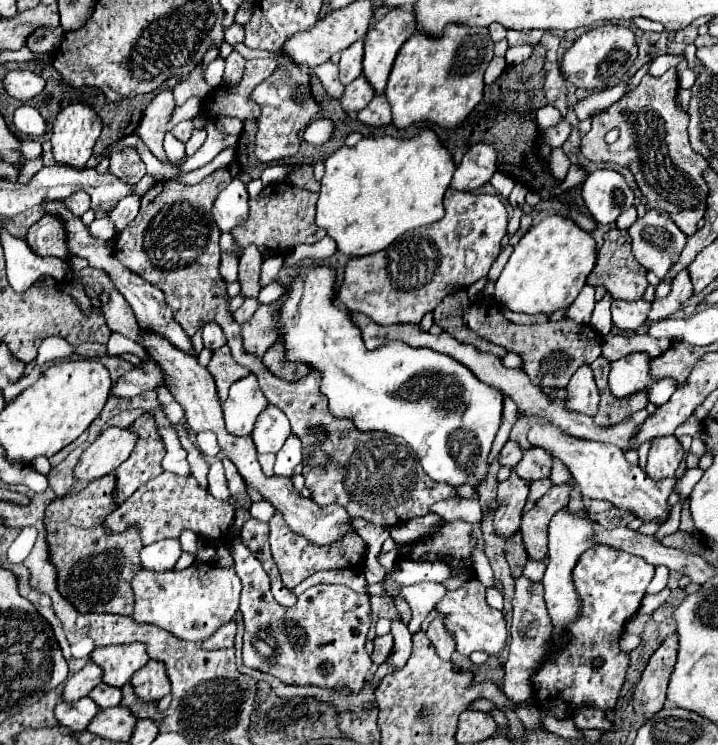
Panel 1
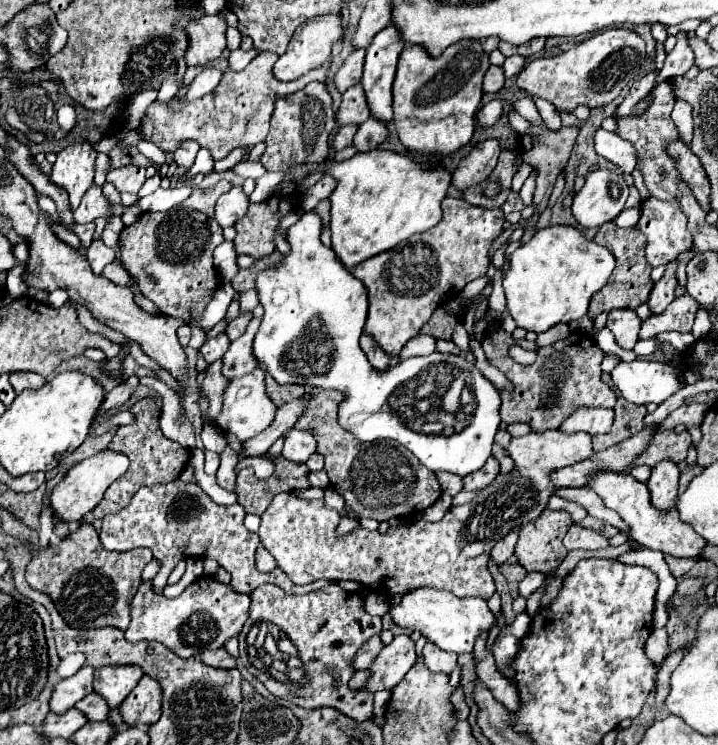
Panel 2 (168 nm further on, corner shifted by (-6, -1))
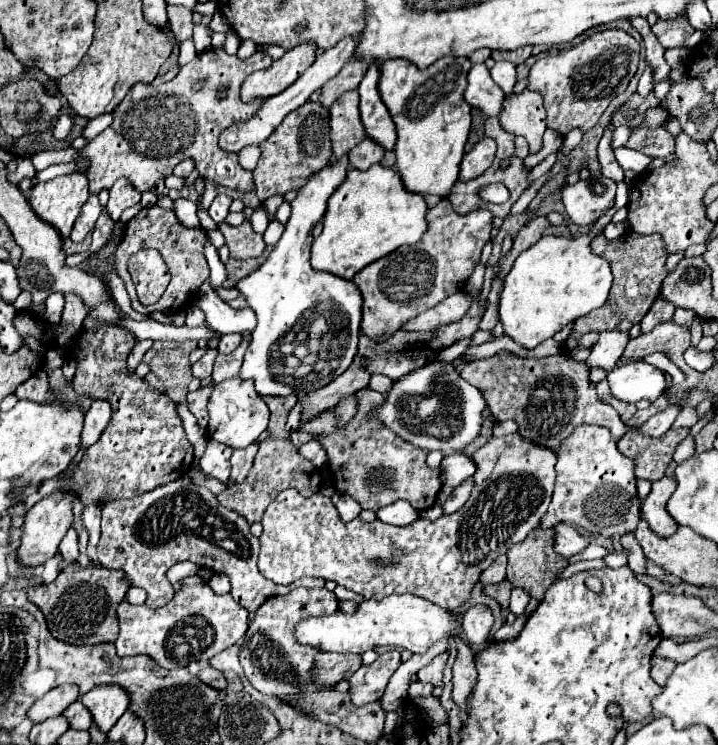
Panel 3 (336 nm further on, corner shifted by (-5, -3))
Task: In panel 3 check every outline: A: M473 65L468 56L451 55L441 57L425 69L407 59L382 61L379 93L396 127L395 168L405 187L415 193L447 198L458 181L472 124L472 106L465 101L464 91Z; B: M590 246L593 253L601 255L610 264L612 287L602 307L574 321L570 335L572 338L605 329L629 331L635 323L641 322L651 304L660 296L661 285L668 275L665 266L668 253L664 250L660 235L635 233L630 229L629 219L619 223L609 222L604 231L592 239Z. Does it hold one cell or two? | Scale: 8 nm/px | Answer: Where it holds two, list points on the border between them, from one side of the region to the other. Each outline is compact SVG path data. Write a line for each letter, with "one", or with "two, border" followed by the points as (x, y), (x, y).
A: one
B: two, border (629, 229), (619, 236), (610, 239), (601, 232)

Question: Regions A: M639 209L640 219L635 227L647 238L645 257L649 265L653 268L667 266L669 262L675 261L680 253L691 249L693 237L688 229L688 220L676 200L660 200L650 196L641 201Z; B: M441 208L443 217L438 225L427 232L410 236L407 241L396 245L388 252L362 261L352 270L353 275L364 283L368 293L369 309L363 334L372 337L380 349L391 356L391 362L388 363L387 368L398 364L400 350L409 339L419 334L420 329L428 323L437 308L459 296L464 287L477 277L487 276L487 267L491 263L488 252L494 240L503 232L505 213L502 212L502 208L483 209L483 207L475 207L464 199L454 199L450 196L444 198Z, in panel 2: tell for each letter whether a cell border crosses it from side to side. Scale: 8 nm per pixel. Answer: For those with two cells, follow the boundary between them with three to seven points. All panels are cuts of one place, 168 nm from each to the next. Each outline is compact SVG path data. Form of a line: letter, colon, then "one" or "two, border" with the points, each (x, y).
A: one
B: one

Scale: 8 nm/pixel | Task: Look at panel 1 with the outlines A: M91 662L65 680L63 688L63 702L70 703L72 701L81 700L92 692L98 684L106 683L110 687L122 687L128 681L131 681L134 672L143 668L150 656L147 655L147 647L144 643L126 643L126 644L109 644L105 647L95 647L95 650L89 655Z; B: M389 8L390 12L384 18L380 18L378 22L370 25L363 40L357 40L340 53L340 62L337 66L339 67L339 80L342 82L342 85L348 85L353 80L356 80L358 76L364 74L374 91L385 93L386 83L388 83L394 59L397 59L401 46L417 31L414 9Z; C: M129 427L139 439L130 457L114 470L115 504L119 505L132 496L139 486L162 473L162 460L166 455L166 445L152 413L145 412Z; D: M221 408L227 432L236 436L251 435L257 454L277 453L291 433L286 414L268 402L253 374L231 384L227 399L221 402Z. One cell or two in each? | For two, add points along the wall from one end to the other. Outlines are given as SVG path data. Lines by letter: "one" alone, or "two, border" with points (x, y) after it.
A: two, border (91, 661), (93, 660), (102, 669), (103, 682)
B: two, border (363, 40), (363, 59), (361, 61), (363, 73)
C: one
D: two, border (269, 403), (256, 417), (253, 429), (250, 432), (251, 434)

